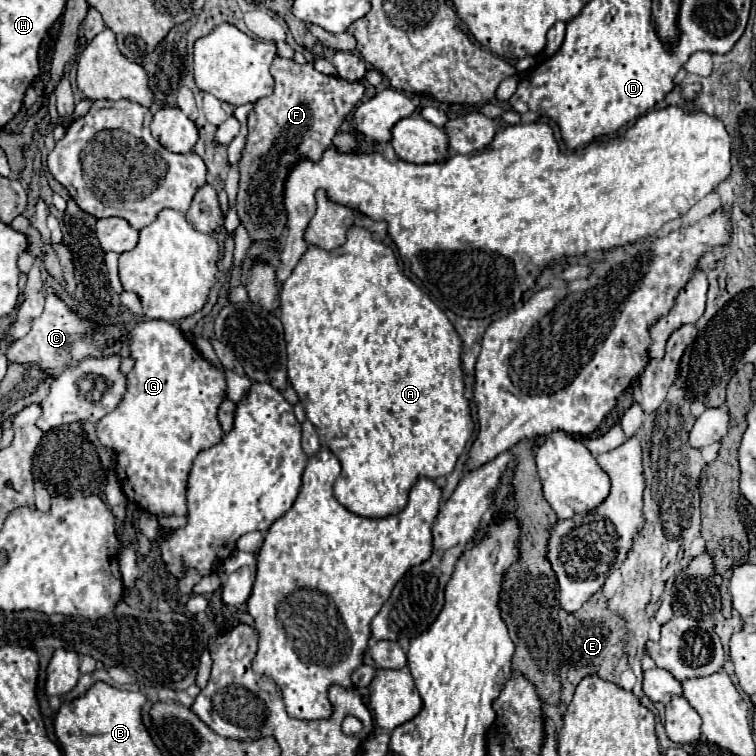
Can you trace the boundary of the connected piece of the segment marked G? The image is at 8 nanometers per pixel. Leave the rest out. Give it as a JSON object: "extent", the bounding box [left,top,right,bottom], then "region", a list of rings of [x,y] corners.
{"extent":[97,320,225,516],"region":[[[145,320],[137,324],[131,330],[129,346],[135,366],[127,374],[127,394],[111,414],[99,420],[97,436],[103,446],[115,450],[117,476],[121,482],[127,480],[133,488],[133,492],[125,492],[129,500],[153,516],[185,516],[185,490],[191,464],[197,452],[217,444],[217,440],[223,436],[217,422],[217,408],[225,398],[225,376],[195,350],[179,328],[165,320]]]}

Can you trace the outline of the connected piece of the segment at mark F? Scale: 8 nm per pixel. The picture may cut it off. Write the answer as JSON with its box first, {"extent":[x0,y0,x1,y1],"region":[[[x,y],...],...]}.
{"extent":[237,56,365,240],"region":[[[277,56],[271,64],[271,74],[275,78],[273,94],[257,100],[253,112],[249,114],[249,136],[247,136],[247,146],[243,150],[243,160],[239,164],[241,180],[239,180],[239,194],[237,194],[237,214],[245,224],[245,228],[249,230],[251,240],[269,240],[269,236],[281,236],[283,240],[287,236],[285,210],[281,204],[281,188],[289,172],[289,164],[293,164],[297,156],[319,160],[321,152],[331,146],[331,140],[337,134],[345,116],[357,106],[357,102],[365,94],[361,82],[349,82],[339,76],[321,74],[313,68],[311,62],[297,64],[295,60]]]}

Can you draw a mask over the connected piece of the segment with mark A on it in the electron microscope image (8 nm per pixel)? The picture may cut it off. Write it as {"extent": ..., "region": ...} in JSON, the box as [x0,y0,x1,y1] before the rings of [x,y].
{"extent":[281,226,473,518],"region":[[[353,226],[347,232],[347,242],[335,250],[319,250],[317,246],[309,248],[299,264],[293,268],[291,276],[283,282],[281,290],[281,322],[285,328],[285,342],[287,342],[287,374],[289,382],[295,388],[299,402],[305,408],[307,420],[313,422],[317,428],[319,440],[325,448],[329,448],[341,462],[341,476],[335,482],[335,498],[353,514],[363,518],[387,518],[399,514],[407,506],[407,496],[413,484],[419,478],[435,480],[439,476],[451,474],[457,464],[459,454],[463,452],[467,440],[473,434],[473,418],[471,406],[465,398],[465,380],[461,370],[461,338],[449,318],[433,302],[431,298],[421,292],[397,266],[397,258],[393,250],[381,242],[369,238],[365,228]]]}

